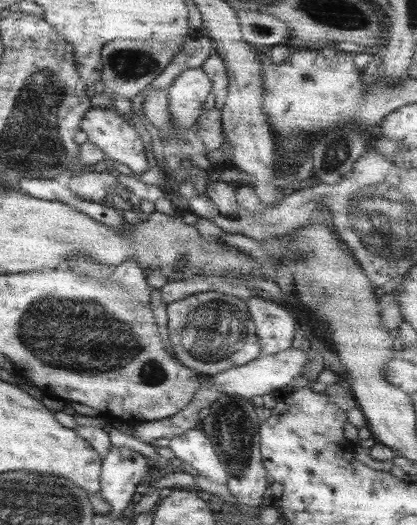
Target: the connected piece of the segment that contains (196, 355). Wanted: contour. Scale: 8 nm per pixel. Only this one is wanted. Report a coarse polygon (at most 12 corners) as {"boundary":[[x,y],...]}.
{"boundary":[[198,292],[166,306],[169,344],[203,375],[261,355],[248,299]]}

